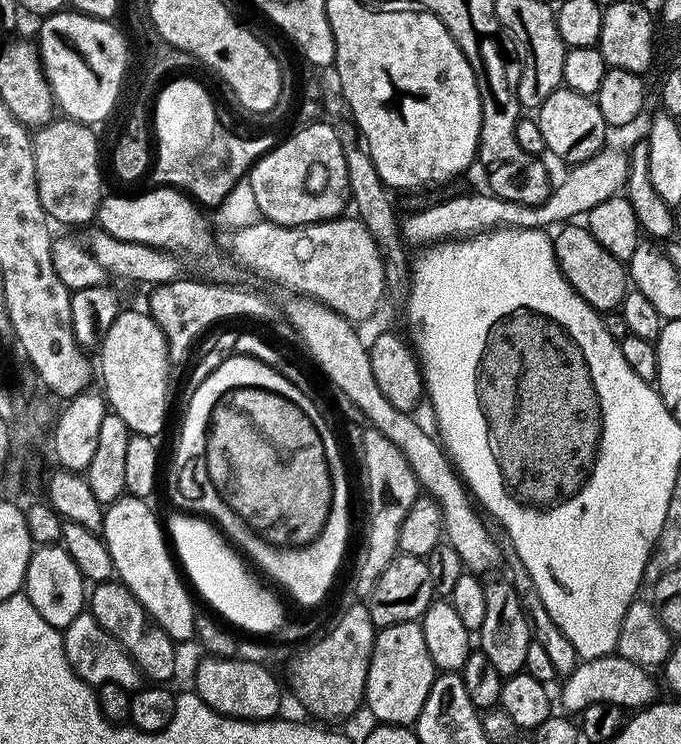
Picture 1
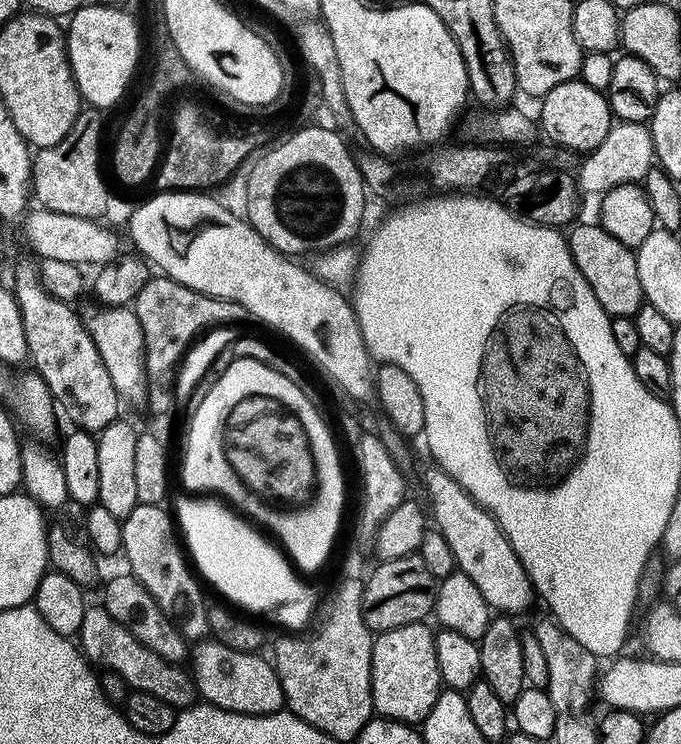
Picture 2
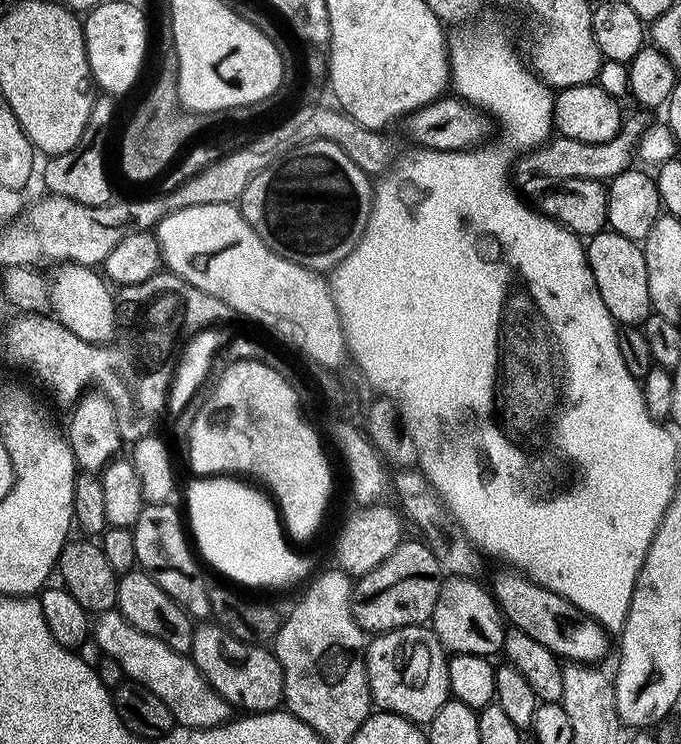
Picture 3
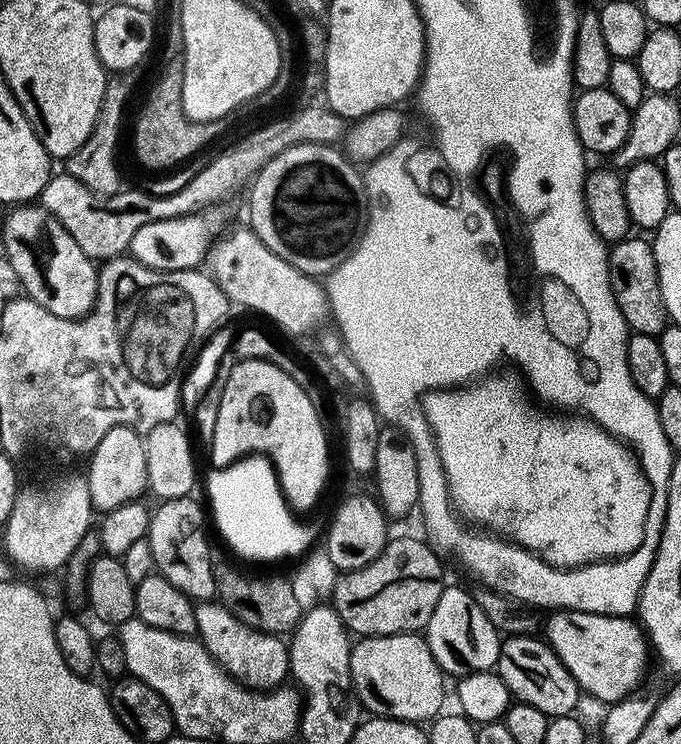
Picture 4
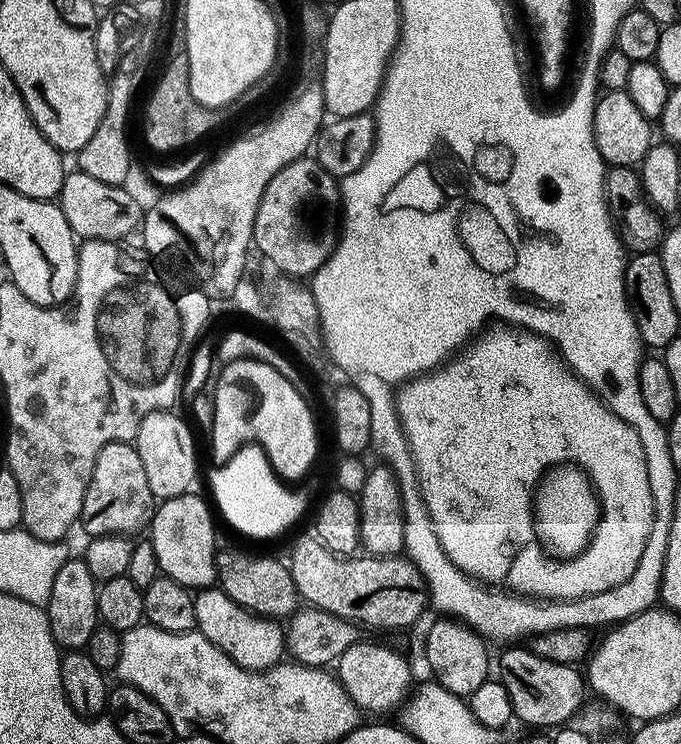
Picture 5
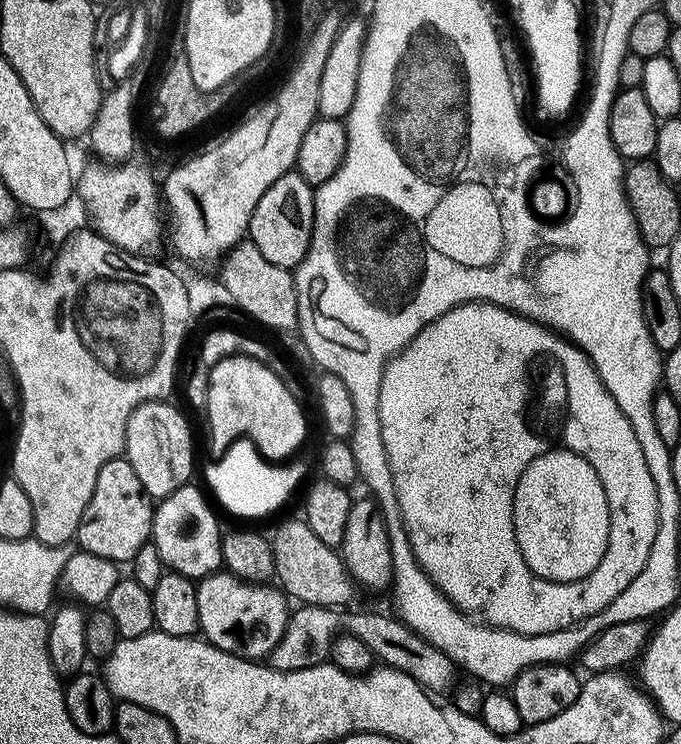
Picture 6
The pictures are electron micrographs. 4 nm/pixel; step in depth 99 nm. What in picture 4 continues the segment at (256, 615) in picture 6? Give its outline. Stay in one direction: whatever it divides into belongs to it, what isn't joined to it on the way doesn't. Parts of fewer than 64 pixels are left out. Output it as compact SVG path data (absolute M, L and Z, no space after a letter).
M219 602L196 604L195 635L216 663L246 688L271 690L281 687L289 679L289 645L279 635L260 632L243 624Z

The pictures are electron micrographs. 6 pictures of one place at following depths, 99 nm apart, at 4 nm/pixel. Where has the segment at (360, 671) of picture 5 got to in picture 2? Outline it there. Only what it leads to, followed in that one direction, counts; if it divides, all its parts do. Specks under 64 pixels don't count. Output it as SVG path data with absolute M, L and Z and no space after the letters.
M400 622L395 626L388 626L384 629L385 632L377 635L373 642L373 656L372 656L372 698L373 698L373 709L381 717L390 719L390 720L398 720L402 724L410 724L413 726L419 725L423 722L427 716L431 712L431 708L435 704L435 700L439 698L442 691L442 681L440 679L440 671L438 670L438 654L436 653L436 637L434 635L433 629L427 628L428 624L424 622L419 623L405 623Z

